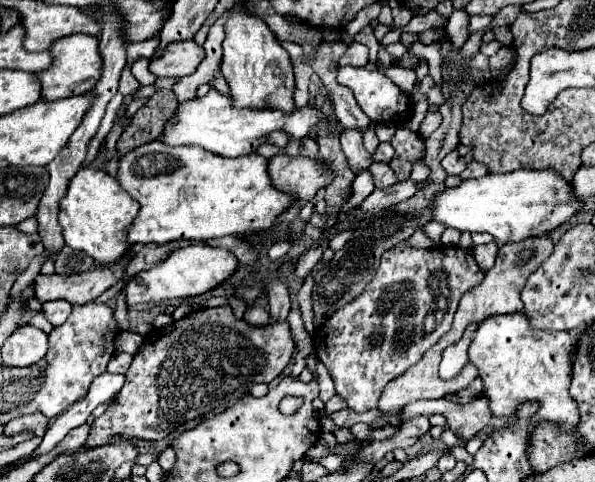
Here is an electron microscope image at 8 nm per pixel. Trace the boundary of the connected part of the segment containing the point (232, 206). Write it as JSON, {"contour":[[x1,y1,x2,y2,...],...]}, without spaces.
{"contour":[[147,142,129,150,117,166,119,186,139,202,141,210,133,224,127,228,129,244,167,244,173,240,209,240,229,234,247,234,269,230,277,216,289,206,289,196,271,188,267,174,267,158,247,154,241,158,223,158,197,146,165,146,161,142]]}

